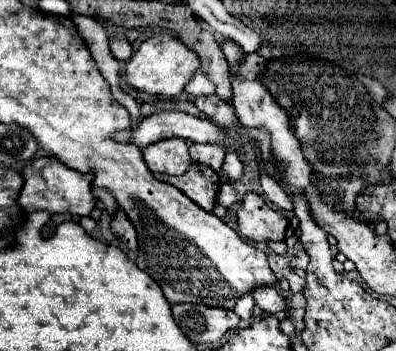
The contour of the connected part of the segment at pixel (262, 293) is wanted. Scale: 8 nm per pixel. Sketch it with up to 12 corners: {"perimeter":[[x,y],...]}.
{"perimeter":[[275,287],[251,295],[265,315],[281,315],[285,301]]}

